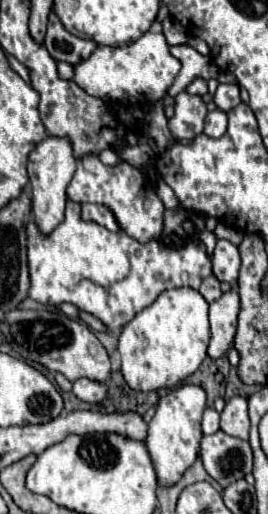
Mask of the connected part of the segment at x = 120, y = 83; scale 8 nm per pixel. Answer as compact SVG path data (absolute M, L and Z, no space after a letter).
M145 33L131 45L125 47L97 47L87 59L75 65L73 81L103 101L123 103L123 105L151 105L159 101L167 89L173 85L179 73L179 61L169 53L169 45L161 33Z

